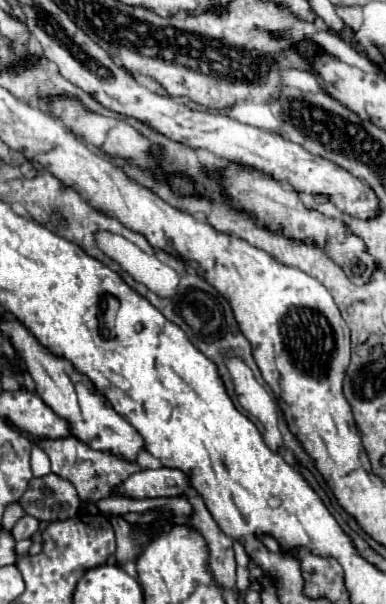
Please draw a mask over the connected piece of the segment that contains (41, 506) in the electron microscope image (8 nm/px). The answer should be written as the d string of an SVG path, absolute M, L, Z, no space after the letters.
M52 472L32 478L18 502L26 514L46 522L72 518L80 510L80 498L74 486Z

